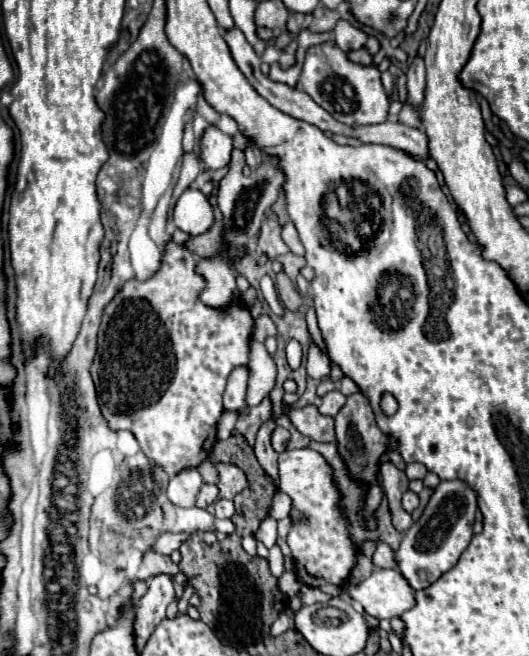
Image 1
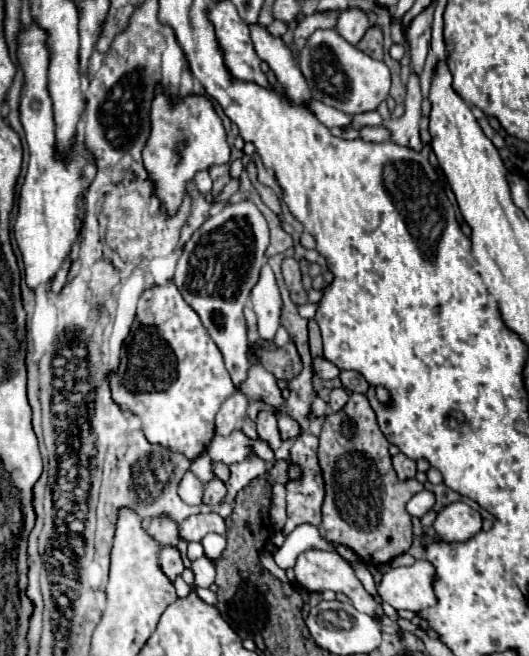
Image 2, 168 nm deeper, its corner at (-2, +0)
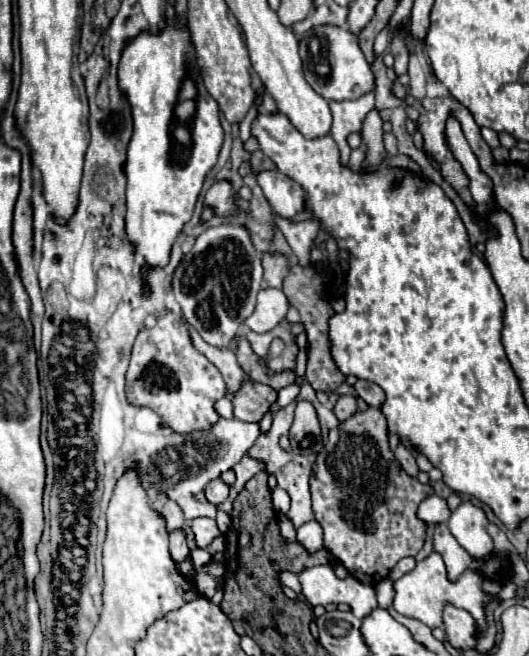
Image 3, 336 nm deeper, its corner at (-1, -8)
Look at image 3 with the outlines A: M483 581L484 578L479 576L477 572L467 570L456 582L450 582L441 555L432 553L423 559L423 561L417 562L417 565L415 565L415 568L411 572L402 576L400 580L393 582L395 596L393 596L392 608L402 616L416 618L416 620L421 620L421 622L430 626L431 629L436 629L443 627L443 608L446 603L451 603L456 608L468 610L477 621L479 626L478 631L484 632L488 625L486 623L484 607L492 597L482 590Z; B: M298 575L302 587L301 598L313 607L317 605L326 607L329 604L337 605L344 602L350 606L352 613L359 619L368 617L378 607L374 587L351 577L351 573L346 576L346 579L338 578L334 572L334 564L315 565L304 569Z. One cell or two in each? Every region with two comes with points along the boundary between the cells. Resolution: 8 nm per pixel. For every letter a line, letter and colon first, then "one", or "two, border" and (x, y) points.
A: one
B: one

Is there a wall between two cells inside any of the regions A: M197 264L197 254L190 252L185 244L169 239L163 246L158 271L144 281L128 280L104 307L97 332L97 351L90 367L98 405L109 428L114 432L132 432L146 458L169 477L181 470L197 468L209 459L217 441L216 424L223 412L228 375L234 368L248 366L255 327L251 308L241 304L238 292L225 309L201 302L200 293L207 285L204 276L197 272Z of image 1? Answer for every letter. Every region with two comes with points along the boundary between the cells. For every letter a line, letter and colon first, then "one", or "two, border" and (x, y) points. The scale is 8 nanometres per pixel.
A: one

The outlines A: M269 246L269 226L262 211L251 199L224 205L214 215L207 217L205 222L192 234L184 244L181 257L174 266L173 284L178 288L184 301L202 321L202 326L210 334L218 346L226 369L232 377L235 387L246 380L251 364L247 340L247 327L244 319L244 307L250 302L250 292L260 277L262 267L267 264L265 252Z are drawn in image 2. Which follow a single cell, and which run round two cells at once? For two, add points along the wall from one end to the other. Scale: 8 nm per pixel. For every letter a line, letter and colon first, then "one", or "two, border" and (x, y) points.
A: one

